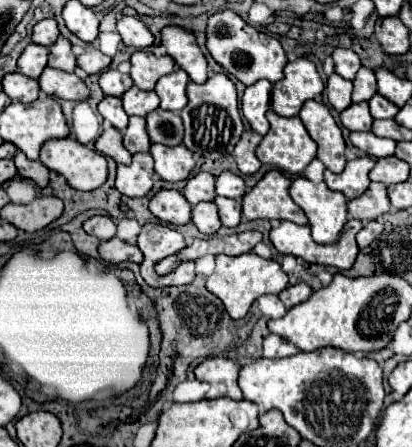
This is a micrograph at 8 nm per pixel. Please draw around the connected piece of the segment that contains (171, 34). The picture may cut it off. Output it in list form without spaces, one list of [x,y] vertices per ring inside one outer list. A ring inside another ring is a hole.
[[[167,26],[161,32],[161,44],[167,48],[167,54],[175,60],[175,64],[183,68],[195,84],[203,84],[207,80],[209,66],[191,32],[179,26]]]

